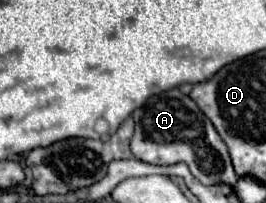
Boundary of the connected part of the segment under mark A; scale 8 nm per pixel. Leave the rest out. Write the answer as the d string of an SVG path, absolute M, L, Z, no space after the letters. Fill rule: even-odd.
M169 89L157 97L151 97L141 109L133 113L135 135L131 139L131 151L139 161L151 165L173 165L185 161L191 173L205 185L215 183L237 183L237 173L233 171L227 145L211 125L211 121L203 115L203 111L195 105L195 101L183 95L179 89Z

